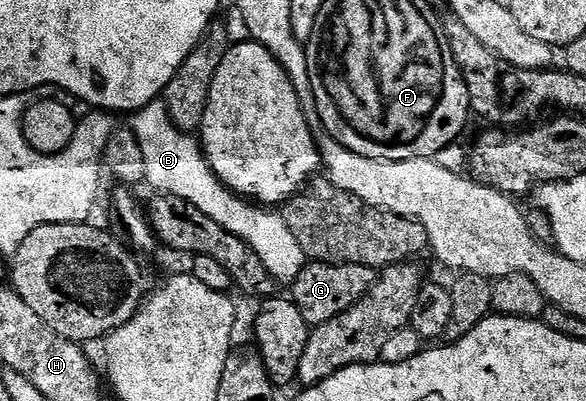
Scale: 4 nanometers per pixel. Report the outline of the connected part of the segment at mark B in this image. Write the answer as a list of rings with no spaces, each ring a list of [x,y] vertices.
[[[157,101],[146,105],[141,111],[131,116],[130,128],[136,134],[138,145],[145,154],[146,183],[153,187],[153,192],[162,195],[182,197],[182,201],[190,201],[194,209],[202,209],[206,217],[218,221],[222,229],[234,233],[258,257],[262,257],[262,265],[272,274],[272,278],[280,285],[291,285],[302,273],[306,257],[302,253],[302,245],[298,245],[294,233],[290,233],[290,225],[286,225],[283,214],[265,209],[260,205],[253,205],[247,199],[225,187],[223,181],[210,169],[204,149],[189,132],[180,131],[171,120],[167,105]]]

